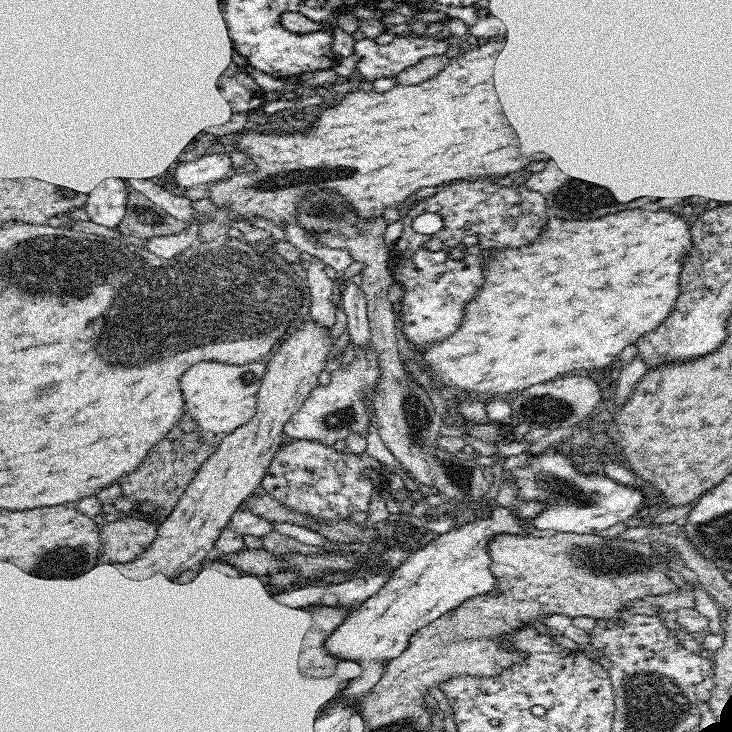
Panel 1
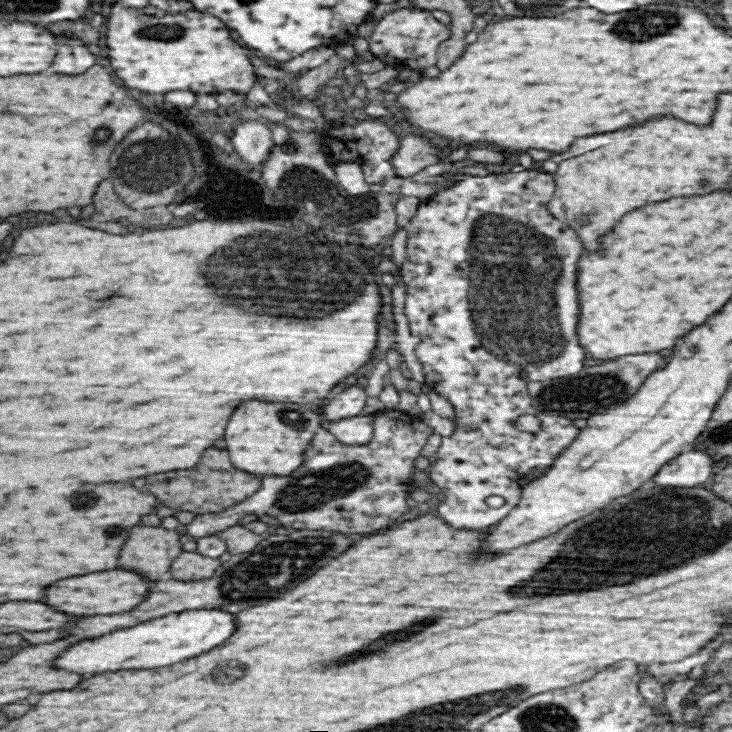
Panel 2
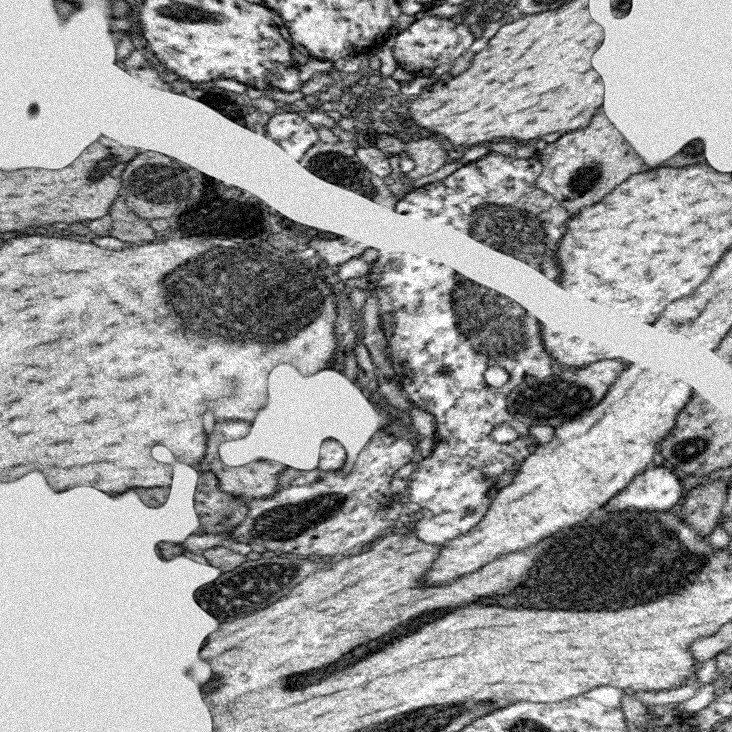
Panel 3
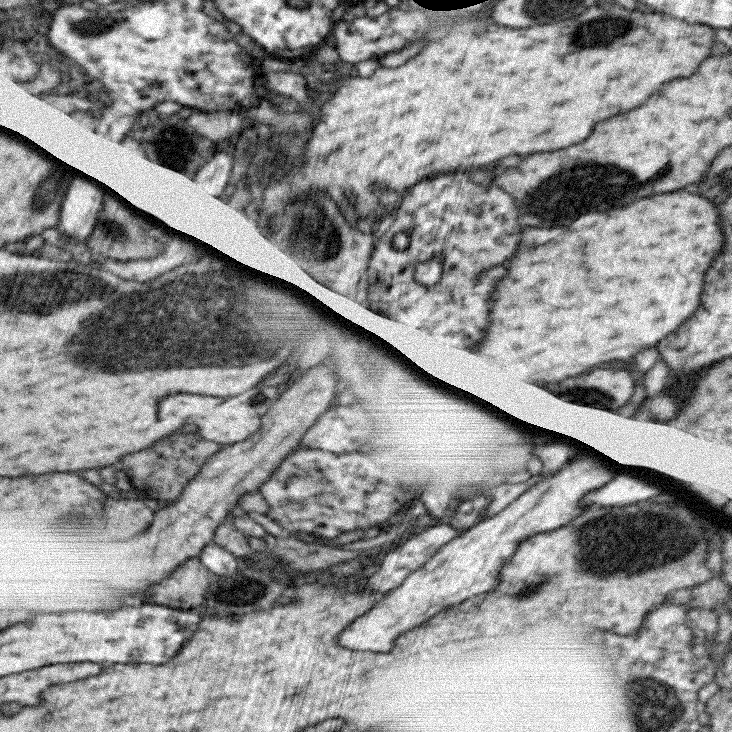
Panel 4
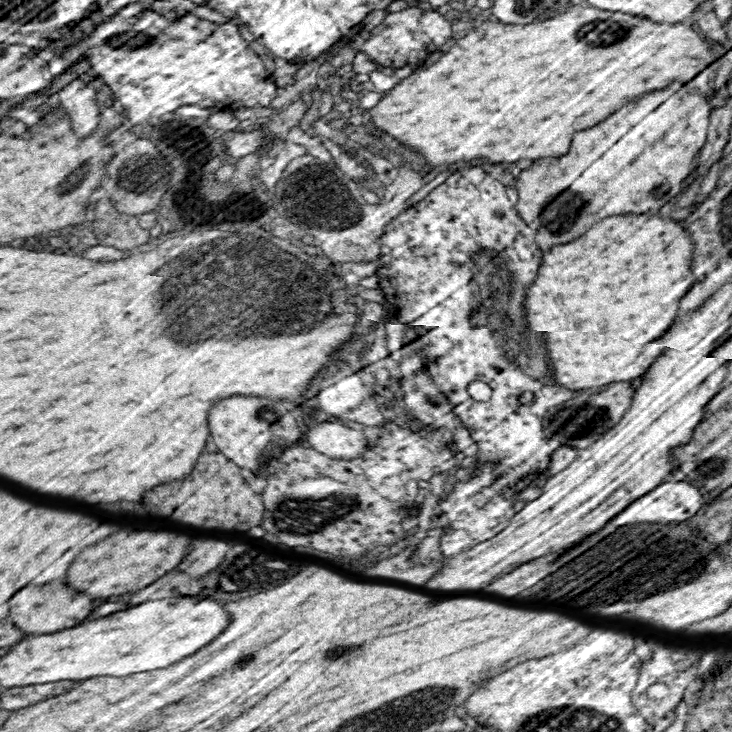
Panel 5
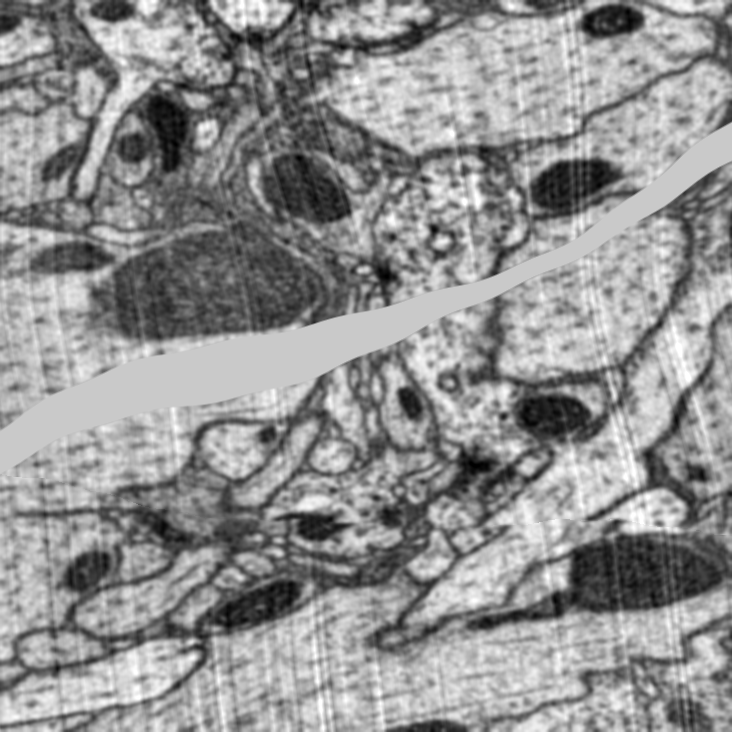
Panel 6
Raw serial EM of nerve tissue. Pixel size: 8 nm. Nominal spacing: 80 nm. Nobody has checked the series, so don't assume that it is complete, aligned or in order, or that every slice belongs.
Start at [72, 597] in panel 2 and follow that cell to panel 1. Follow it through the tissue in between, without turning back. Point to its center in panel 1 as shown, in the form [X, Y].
[239, 465]

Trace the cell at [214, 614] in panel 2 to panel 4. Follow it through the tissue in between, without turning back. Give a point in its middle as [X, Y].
[138, 635]

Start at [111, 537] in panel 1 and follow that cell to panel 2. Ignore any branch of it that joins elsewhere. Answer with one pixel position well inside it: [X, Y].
[152, 551]

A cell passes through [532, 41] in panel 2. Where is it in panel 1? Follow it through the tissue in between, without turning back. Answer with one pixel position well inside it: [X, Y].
[493, 112]

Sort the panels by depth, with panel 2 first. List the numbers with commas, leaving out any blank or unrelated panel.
2, 3, 5, 6, 4, 1

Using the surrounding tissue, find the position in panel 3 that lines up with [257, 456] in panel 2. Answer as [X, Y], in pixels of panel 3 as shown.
[240, 483]

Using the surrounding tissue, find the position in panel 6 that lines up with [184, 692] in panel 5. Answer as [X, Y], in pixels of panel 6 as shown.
[175, 720]

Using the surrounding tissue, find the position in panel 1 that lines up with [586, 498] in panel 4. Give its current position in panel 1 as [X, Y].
[552, 519]

